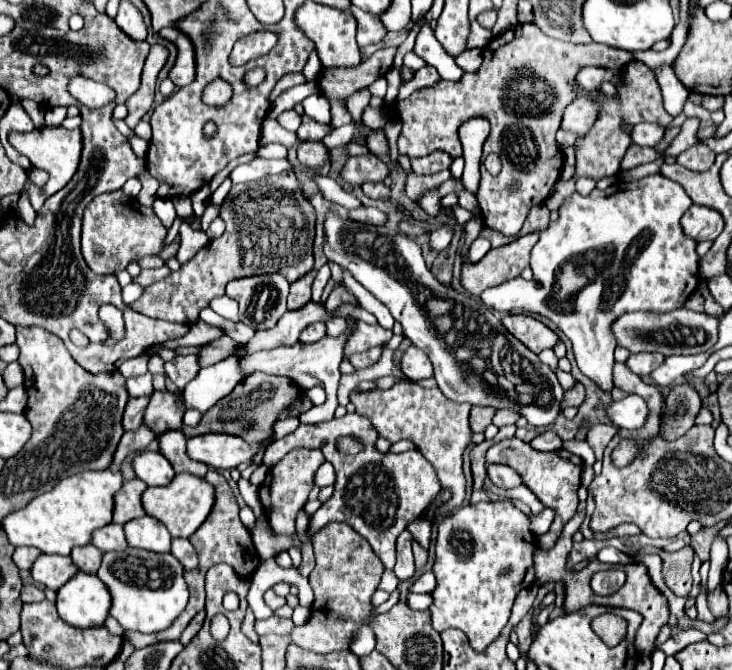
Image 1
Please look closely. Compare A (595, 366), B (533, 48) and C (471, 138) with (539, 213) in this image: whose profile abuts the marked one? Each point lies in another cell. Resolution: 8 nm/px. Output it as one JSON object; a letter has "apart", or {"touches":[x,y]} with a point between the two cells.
{"A":{"touches":[546,228]},"B":{"touches":[527,215]},"C":"apart"}

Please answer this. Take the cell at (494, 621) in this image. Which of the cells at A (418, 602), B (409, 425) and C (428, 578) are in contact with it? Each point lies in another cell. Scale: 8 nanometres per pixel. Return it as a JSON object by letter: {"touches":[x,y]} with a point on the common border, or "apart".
{"A":{"touches":[432,601]},"B":{"touches":[454,510]},"C":{"touches":[436,579]}}

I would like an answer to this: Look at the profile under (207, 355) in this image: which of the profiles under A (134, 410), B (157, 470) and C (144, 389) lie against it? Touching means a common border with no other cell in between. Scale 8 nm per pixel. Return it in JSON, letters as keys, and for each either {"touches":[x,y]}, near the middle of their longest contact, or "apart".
{"A":"apart","B":"apart","C":"apart"}

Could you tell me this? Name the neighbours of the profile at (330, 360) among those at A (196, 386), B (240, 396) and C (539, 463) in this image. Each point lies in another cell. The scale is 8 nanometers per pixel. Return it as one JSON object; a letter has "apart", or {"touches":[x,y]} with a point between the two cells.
{"A":{"touches":[239,370]},"B":{"touches":[277,375]},"C":"apart"}

